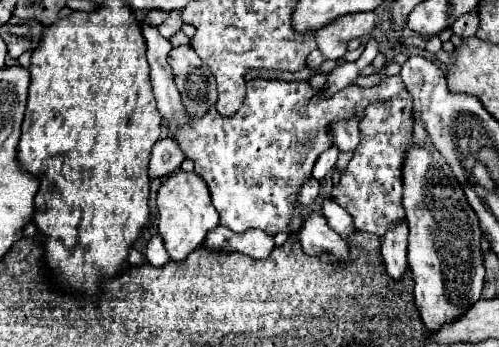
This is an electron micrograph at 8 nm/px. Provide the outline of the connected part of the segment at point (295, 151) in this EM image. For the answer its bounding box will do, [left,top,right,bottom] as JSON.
[141,16,405,236]

